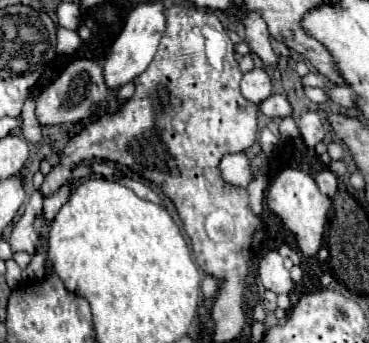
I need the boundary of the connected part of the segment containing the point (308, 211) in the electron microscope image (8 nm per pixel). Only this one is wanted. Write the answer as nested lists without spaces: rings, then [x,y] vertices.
[[[291,167],[279,171],[279,175],[273,179],[273,183],[267,189],[267,207],[273,213],[277,213],[281,217],[283,225],[295,235],[301,253],[307,257],[315,257],[317,243],[321,247],[323,229],[325,229],[325,221],[327,221],[327,211],[331,207],[331,199],[319,191],[314,178],[307,172],[291,169]]]

